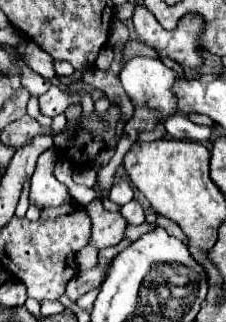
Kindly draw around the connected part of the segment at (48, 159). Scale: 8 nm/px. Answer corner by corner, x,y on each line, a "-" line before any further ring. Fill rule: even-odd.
54,147
46,149
38,157
38,165
36,165
36,171
32,175
30,193
28,193
30,203
36,205
38,209
64,205
66,201
74,203
74,197
70,195
68,187
54,177
54,169
52,167
54,167
56,159
58,159
58,149
54,149

